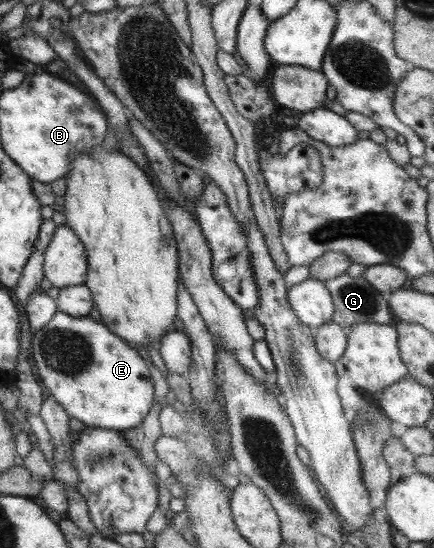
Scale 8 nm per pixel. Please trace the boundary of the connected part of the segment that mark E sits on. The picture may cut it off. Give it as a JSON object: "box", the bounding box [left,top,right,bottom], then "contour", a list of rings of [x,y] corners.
{"box":[31,310,156,432],"contour":[[[57,310],[41,329],[31,334],[31,357],[36,368],[34,375],[38,376],[39,384],[62,406],[68,418],[80,421],[86,428],[114,432],[136,428],[148,415],[152,402],[156,400],[144,359],[129,343],[112,334],[100,320],[95,321],[89,316],[72,318]]]}

